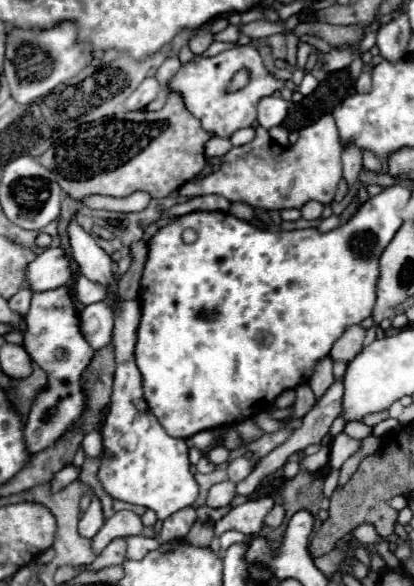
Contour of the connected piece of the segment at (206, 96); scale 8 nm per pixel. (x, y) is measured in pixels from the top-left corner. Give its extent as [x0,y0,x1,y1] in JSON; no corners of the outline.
[169,46,283,138]

